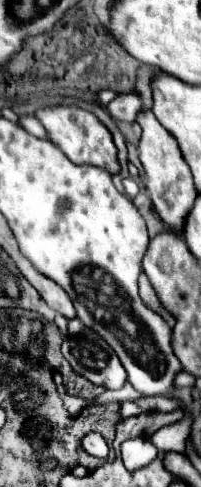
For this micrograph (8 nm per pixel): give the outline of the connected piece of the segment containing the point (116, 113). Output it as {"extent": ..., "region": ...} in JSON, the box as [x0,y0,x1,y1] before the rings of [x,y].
{"extent":[107,92,143,122],"region":[[[131,92],[131,94],[119,94],[109,106],[107,106],[107,112],[119,120],[119,122],[135,122],[137,114],[141,112],[143,104],[141,104],[141,98],[137,92]]]}

